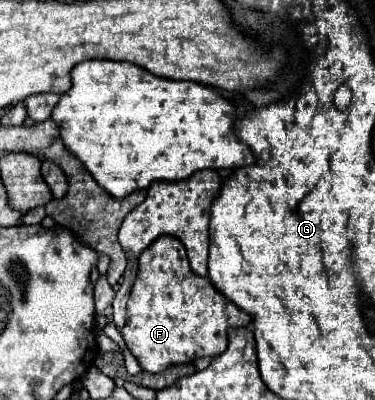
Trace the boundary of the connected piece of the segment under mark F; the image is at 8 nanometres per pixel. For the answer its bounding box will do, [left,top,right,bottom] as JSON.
[121,235,251,373]

